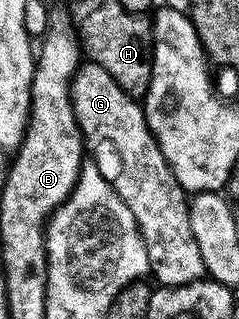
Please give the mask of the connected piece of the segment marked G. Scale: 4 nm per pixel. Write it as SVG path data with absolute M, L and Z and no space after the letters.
M89 62L79 63L70 81L70 101L82 131L85 151L94 155L92 162L109 184L113 184L124 206L132 210L132 218L136 218L138 233L148 250L152 276L163 288L199 283L206 276L206 267L192 234L188 193L176 182L176 174L172 174L148 126L145 107L120 90L116 78L104 66Z

